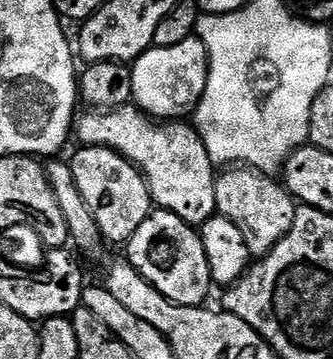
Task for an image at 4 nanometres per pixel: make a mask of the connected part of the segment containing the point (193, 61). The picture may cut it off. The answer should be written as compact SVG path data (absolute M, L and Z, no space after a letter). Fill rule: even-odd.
M193 36L178 43L175 47L150 48L142 56L131 62L134 91L132 100L136 108L142 110L153 119L184 119L187 115L195 114L196 104L202 99L208 82L208 52L200 42L200 38Z

